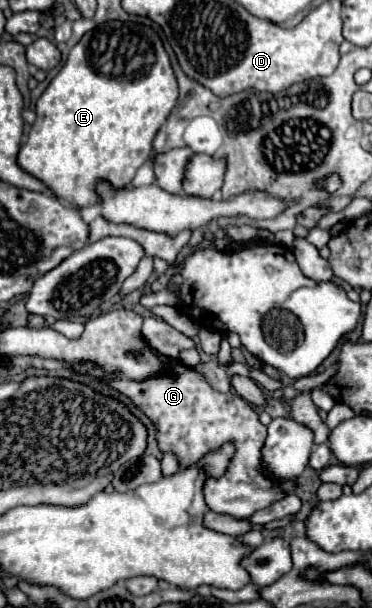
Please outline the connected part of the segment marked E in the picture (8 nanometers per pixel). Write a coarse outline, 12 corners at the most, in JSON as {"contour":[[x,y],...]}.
{"contour":[[103,23],[17,165],[77,209],[131,185],[175,107],[151,27]]}

